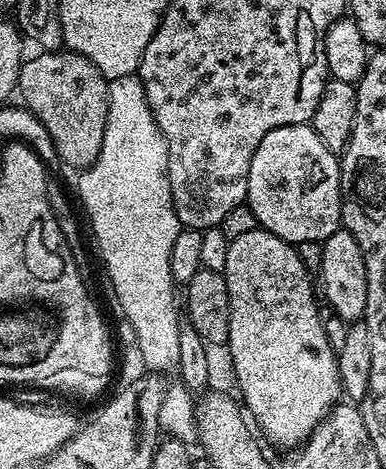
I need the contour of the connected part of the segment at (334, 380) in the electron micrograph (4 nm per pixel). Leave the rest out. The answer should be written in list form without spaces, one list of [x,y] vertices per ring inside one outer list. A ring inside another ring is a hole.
[[[260,227],[247,231],[247,235],[239,235],[230,240],[227,247],[227,267],[225,268],[224,275],[225,282],[227,283],[227,295],[231,299],[231,323],[229,324],[227,352],[229,352],[230,359],[233,360],[233,373],[237,376],[238,387],[241,388],[242,398],[240,397],[240,400],[243,402],[252,424],[256,426],[259,433],[259,428],[261,428],[262,434],[260,433],[260,436],[266,442],[269,440],[271,444],[278,445],[281,451],[292,451],[308,441],[309,436],[315,431],[315,427],[319,427],[322,419],[330,413],[333,406],[338,404],[343,397],[341,380],[339,379],[339,367],[337,366],[337,354],[327,339],[322,310],[317,310],[317,301],[313,298],[313,289],[315,293],[314,278],[305,269],[303,260],[301,260],[296,248],[290,242],[279,239]]]

